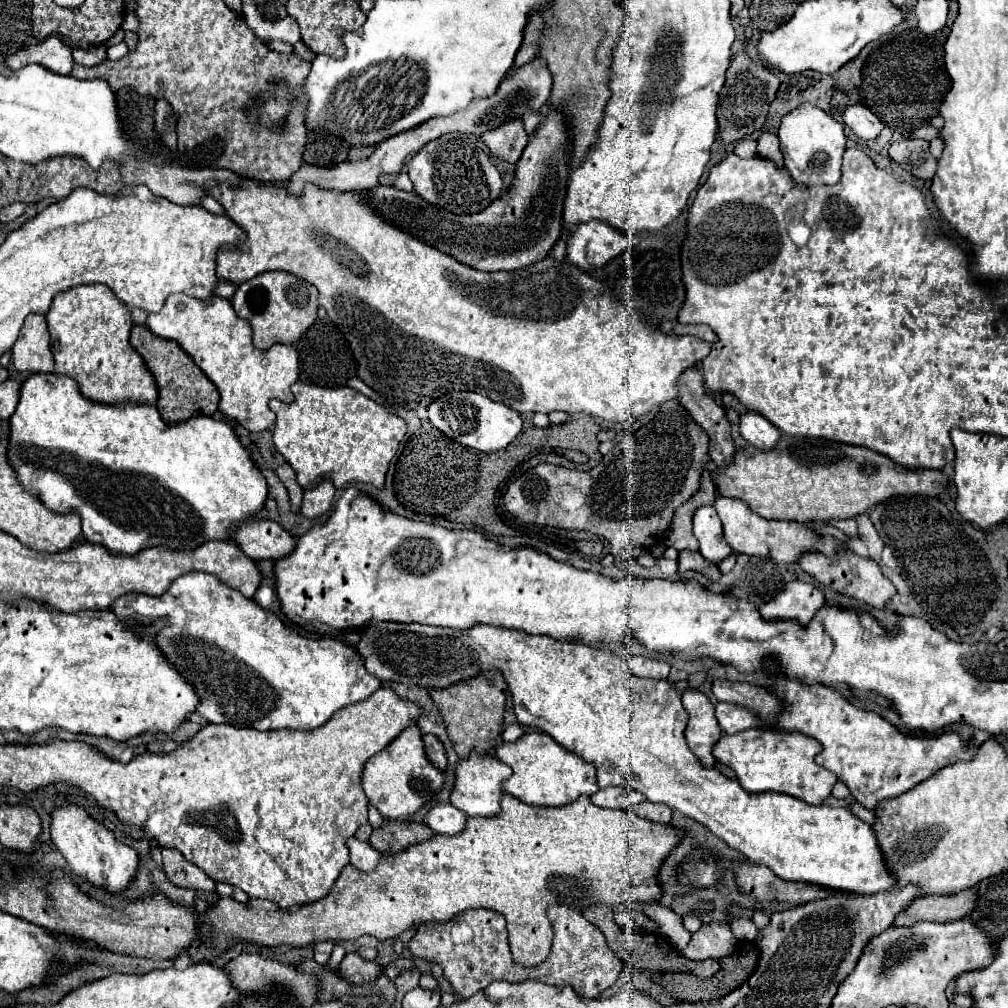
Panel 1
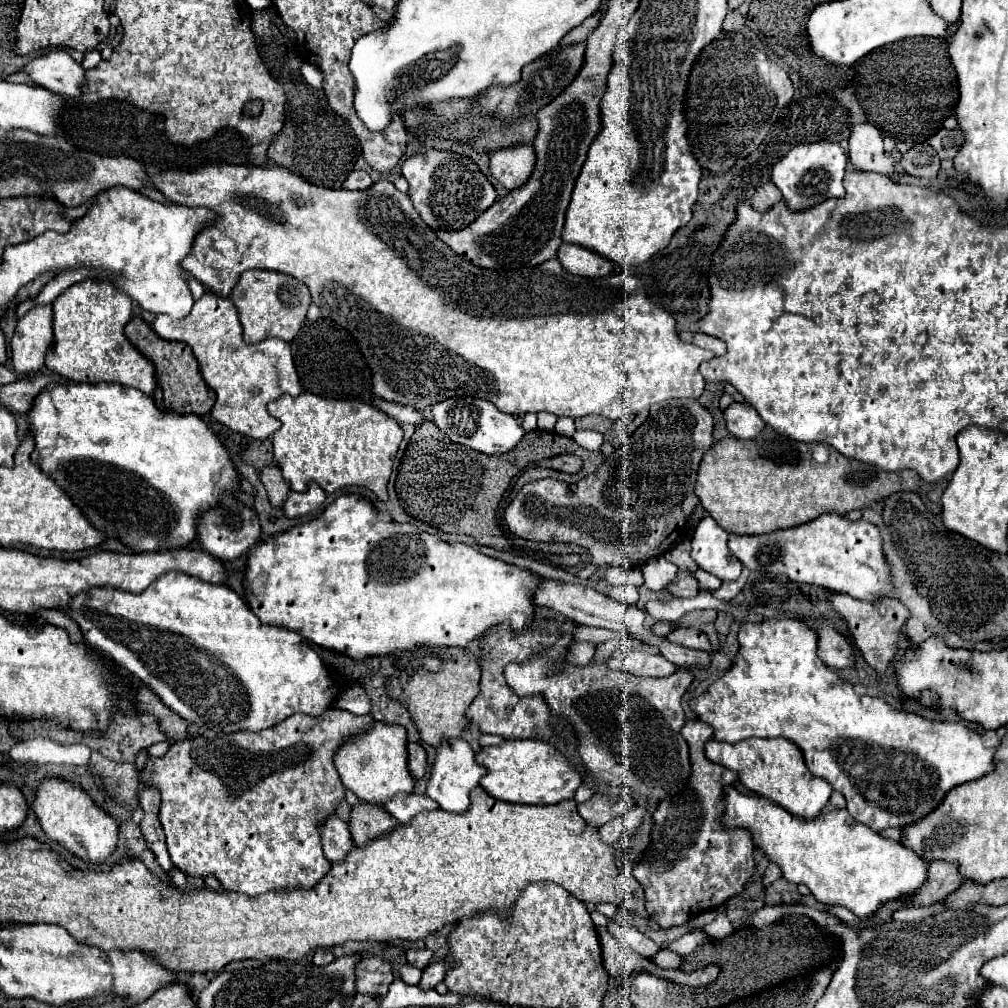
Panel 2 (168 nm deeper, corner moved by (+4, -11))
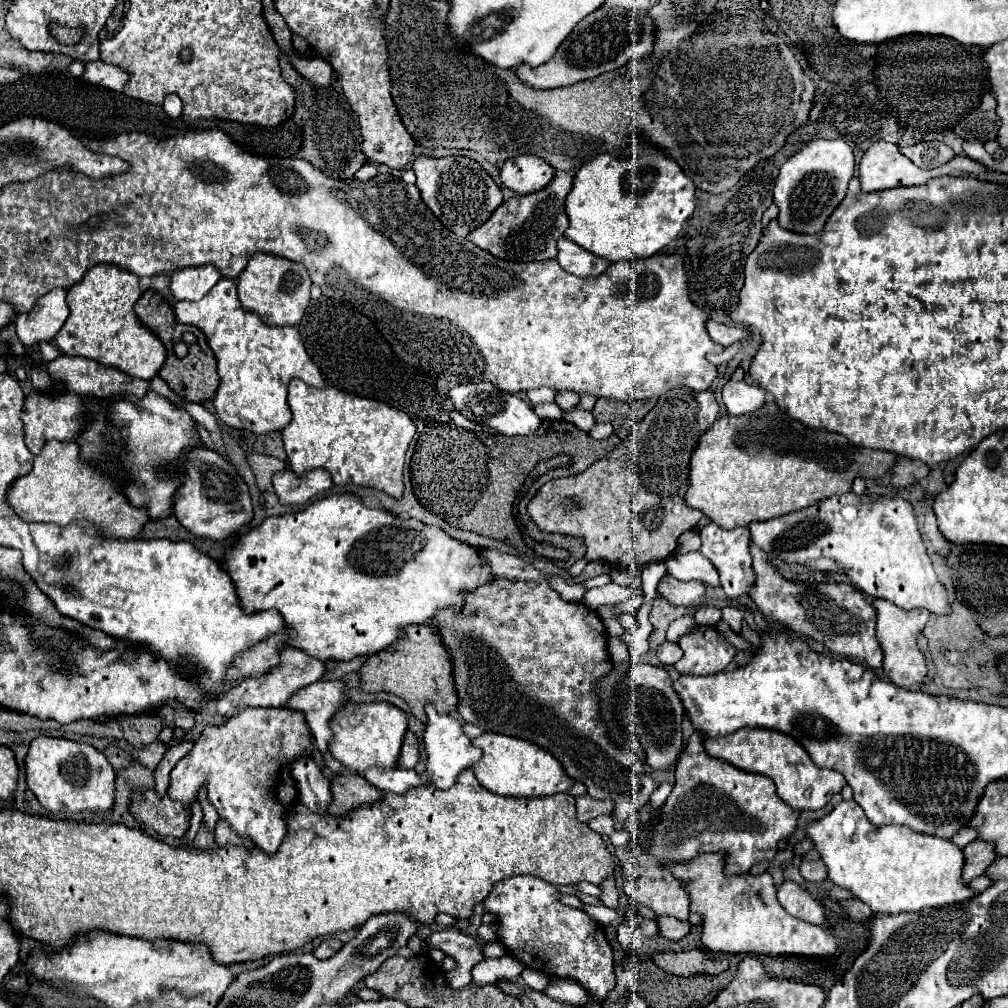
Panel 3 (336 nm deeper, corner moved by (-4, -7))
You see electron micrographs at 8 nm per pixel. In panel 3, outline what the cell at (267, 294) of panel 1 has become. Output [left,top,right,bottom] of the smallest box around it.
[236,254,312,326]

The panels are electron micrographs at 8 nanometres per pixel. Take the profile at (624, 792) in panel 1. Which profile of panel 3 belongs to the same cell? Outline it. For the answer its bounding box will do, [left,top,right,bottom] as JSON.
[576,794,614,824]

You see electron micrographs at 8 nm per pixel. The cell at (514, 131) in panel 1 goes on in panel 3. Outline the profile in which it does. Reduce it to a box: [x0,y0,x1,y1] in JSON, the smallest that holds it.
[500,154,554,194]

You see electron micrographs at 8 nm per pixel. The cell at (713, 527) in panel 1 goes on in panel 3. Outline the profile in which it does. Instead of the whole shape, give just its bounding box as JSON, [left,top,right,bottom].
[700,522,754,598]

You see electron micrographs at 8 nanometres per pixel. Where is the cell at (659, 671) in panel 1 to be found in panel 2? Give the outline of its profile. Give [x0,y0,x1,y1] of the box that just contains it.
[622,652,676,676]

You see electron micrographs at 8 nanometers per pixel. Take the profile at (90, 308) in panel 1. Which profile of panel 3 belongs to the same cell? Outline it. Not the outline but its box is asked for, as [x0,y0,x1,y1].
[54,264,166,380]

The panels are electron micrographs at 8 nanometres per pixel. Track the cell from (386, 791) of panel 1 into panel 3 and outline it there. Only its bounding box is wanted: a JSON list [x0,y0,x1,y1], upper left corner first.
[330,702,408,774]

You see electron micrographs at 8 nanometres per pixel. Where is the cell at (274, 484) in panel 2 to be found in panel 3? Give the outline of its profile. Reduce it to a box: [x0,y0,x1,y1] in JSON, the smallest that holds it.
[248,454,288,490]

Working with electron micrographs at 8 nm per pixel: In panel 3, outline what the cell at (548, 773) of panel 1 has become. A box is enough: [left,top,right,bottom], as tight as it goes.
[472,732,574,798]

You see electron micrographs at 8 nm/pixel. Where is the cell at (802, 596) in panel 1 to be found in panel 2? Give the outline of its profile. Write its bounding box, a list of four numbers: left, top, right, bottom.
[688,618,996,832]

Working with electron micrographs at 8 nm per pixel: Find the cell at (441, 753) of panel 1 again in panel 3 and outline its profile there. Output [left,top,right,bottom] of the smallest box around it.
[400,732,420,770]

